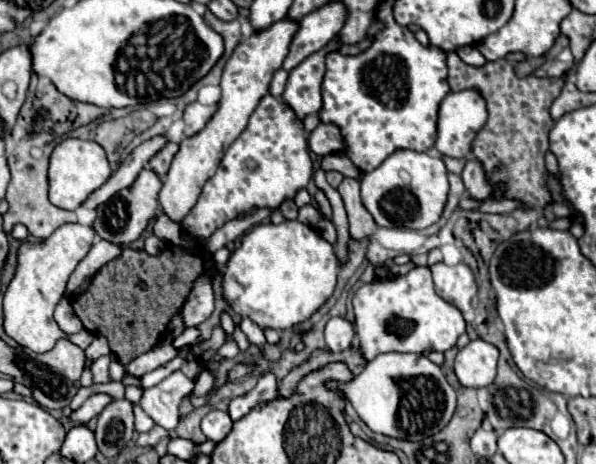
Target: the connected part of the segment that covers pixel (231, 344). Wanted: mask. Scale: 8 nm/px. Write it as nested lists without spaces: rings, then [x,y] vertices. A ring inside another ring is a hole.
[[[226,341],[226,343],[217,350],[215,360],[234,359],[234,357],[238,357],[238,353],[240,353],[240,349],[238,349],[236,341]]]

